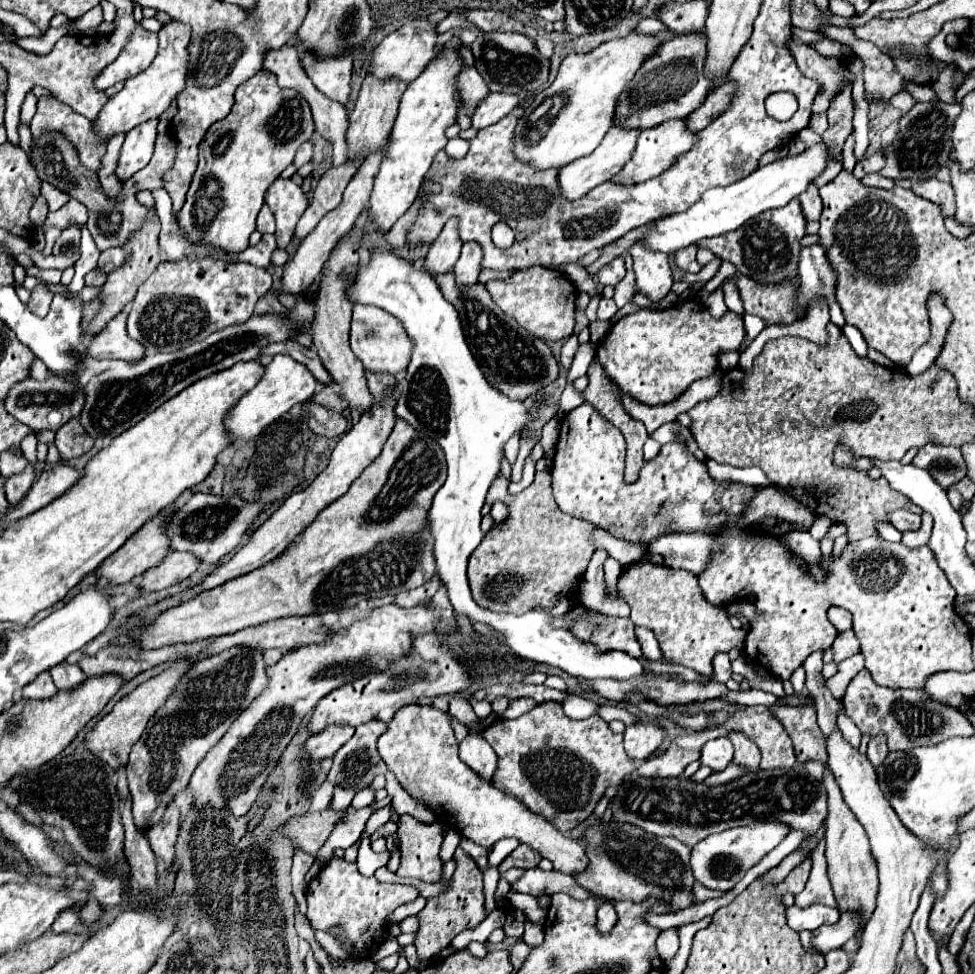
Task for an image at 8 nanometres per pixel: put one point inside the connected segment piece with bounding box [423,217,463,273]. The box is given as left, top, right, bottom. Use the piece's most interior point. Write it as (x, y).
(444, 252)

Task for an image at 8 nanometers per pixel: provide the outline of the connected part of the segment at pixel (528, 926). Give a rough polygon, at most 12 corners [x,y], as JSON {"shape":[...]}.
{"shape":[[525,919],[523,941],[537,947],[543,943],[543,925]]}

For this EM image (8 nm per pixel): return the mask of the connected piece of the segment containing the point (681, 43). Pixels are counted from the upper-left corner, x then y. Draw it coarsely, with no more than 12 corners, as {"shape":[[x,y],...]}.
{"shape":[[705,33],[677,35],[645,61],[615,125],[649,129],[703,105]]}

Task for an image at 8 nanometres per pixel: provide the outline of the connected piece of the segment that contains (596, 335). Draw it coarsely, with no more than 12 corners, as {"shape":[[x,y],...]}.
{"shape":[[608,323],[589,324],[590,342],[603,341],[610,329]]}

